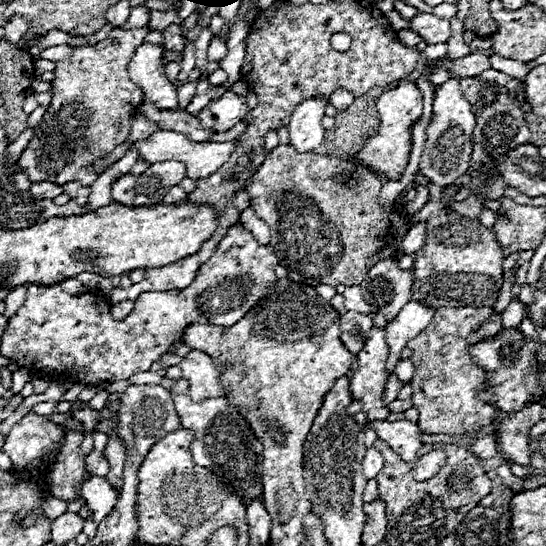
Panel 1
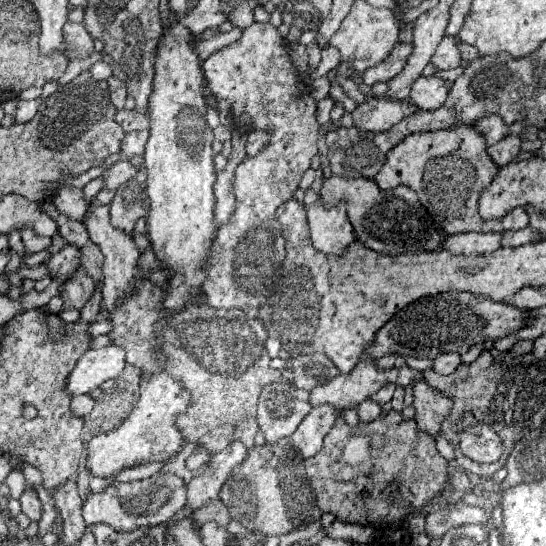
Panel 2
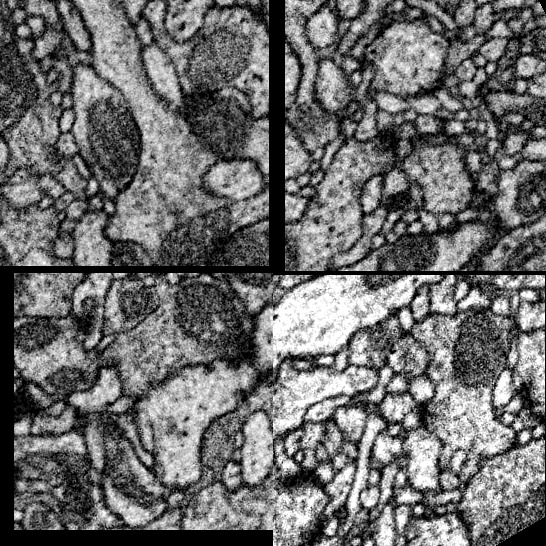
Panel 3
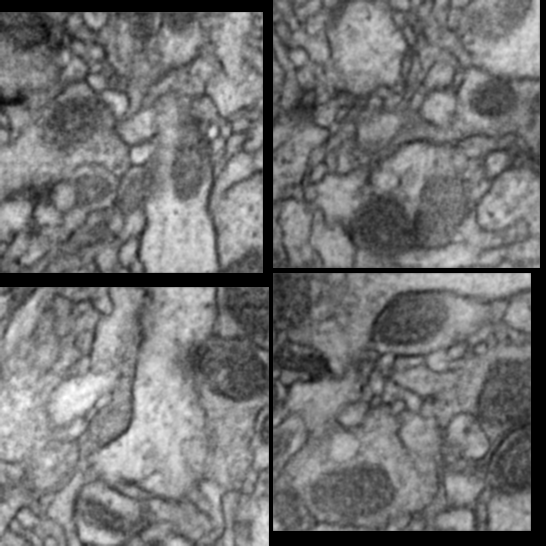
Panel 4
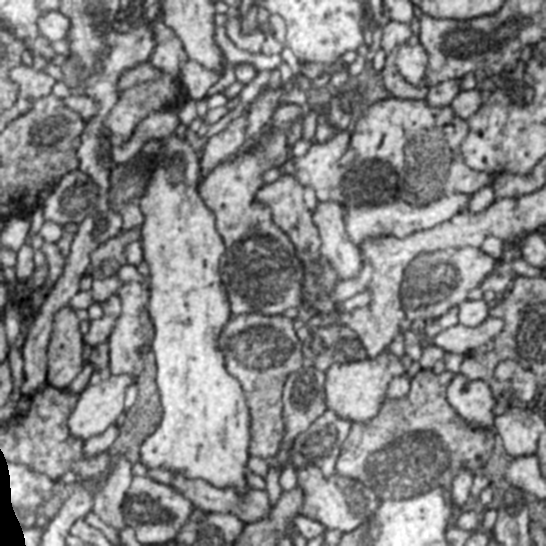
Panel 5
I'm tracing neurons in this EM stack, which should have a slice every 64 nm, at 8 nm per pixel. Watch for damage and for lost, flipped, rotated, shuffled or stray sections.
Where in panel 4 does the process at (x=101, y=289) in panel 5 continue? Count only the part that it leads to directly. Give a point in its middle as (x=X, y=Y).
(x=87, y=292)

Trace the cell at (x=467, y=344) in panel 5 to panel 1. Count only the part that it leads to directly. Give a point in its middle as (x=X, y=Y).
(x=367, y=386)

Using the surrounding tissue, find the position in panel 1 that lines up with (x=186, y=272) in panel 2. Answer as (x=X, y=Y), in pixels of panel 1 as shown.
(x=233, y=223)

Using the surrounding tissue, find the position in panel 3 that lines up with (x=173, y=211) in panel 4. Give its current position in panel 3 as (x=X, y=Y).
(x=353, y=303)

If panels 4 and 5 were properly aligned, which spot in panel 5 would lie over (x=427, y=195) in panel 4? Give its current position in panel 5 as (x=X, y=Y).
(x=411, y=148)

